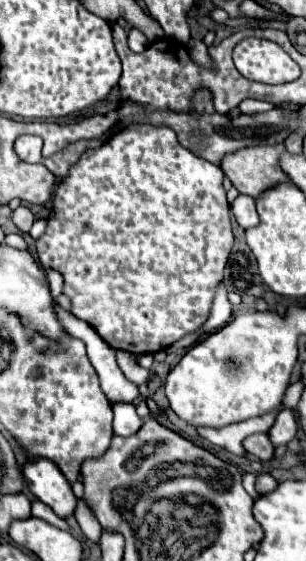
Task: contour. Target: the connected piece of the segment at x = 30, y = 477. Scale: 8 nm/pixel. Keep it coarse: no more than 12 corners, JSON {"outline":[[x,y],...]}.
{"outline":[[47,458],[25,462],[29,490],[55,514],[73,514],[69,480]]}

